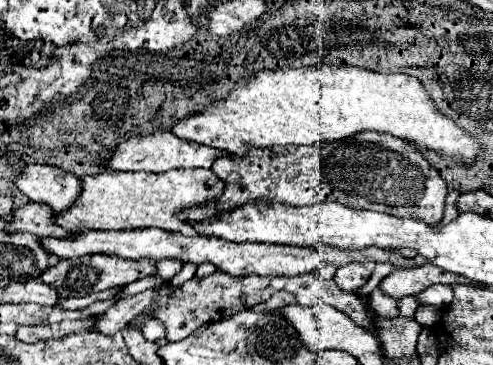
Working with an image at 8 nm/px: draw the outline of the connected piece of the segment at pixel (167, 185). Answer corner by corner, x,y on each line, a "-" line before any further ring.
175,168
159,174
151,172
101,172
95,176
81,178
81,194
69,210
55,214
55,220
67,232
83,232
83,230
131,230
131,228
161,228
167,232
183,232
187,234
187,224
177,220
175,214
183,208
215,200
223,192
223,182
213,174
213,170
203,168

